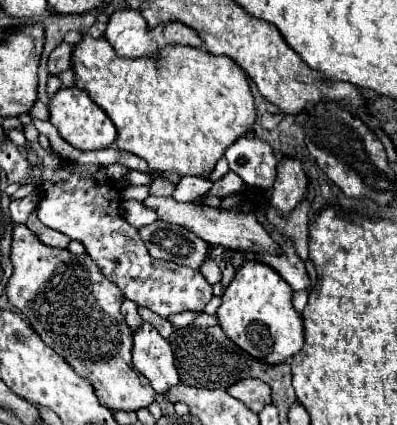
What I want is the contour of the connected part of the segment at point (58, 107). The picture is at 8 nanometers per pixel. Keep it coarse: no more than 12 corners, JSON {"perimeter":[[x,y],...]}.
{"perimeter":[[59,89],[49,121],[81,151],[107,149],[117,129],[79,89]]}

